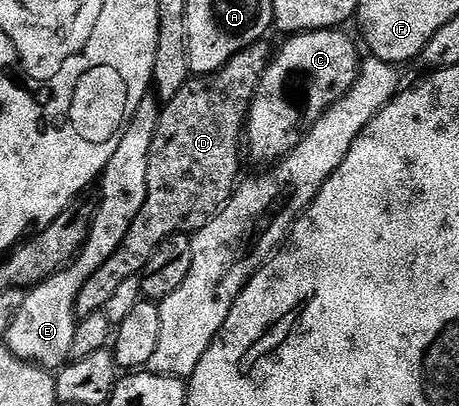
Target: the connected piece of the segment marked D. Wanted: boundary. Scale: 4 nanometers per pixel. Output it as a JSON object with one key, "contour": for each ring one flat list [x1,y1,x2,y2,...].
{"contour":[[267,40,254,42,249,48,245,48,241,52,237,52,237,56,233,56,219,70,214,70,211,74,200,74,187,79,187,83,181,88,181,92,177,92,177,96,173,96,173,100,169,100,159,112,159,123,157,124,157,132,153,136,153,144,149,152,149,192,145,200,145,208,141,208,141,212,137,216,137,220,133,220,133,224,129,228,129,232,125,236,125,240,121,244,121,248,117,248,117,252,113,252,113,256,109,256,109,260,105,260,105,264,101,264,101,268,97,268,97,272,93,272,93,276,89,276,89,280,85,280,85,288,81,288,81,293,77,296,77,304,75,305,76,319,88,318,94,314,106,311,109,299,114,295,117,284,123,283,130,278,138,278,142,274,145,264,149,264,149,260,153,256,153,252,159,247,164,240,171,238,174,234,194,235,195,231,205,228,205,224,209,224,209,220,213,220,225,208,227,201,234,196,236,189,241,181,239,175,239,150,241,154,241,143,245,138,245,127,247,124,247,113,251,107,251,101,255,95,255,90,259,86,261,76,265,72,265,68,271,63,273,57,273,46,267,43]]}

